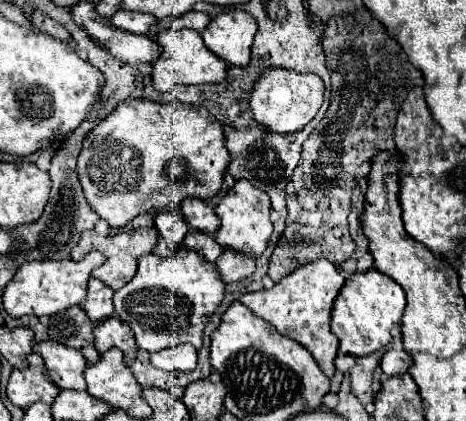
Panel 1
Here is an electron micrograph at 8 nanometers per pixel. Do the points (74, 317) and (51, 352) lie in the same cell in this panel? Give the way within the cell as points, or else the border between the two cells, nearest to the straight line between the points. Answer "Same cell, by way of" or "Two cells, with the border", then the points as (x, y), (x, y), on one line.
Two cells, with the border (49, 340), (78, 349), (87, 359), (89, 365)

